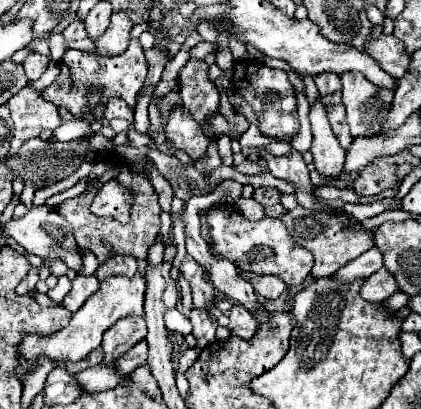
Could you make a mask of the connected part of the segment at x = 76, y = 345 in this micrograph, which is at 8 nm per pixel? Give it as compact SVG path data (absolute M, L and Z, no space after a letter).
M136 273L134 277L122 277L122 275L114 275L108 277L106 281L100 283L100 289L94 293L94 297L86 299L86 305L82 305L82 309L78 309L68 327L60 329L58 333L50 335L50 337L34 337L28 335L24 337L24 341L20 343L20 355L22 361L16 369L16 375L22 379L26 375L26 371L34 365L34 359L38 355L48 355L54 363L64 363L64 361L80 361L84 359L90 351L98 349L102 343L102 335L104 331L114 325L120 317L126 315L144 315L144 289L146 289L146 281L140 273Z

